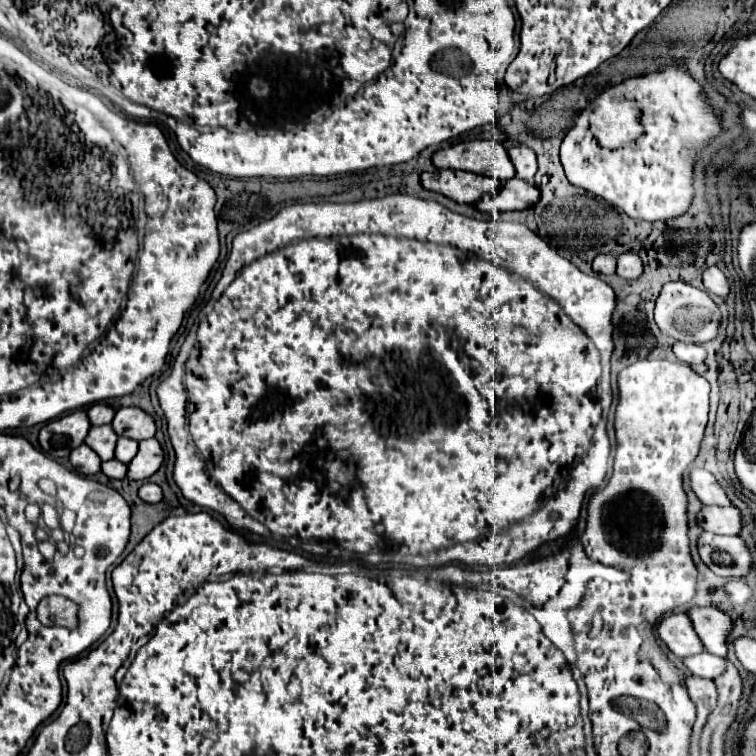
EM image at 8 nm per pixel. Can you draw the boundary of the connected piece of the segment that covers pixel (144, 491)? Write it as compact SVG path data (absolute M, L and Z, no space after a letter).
M144 483L140 487L140 497L146 503L160 503L162 501L162 489L156 483Z

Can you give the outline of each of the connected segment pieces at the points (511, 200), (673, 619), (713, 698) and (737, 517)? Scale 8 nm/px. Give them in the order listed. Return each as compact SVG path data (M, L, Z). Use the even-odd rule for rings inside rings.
M518 177L506 181L502 189L488 201L482 203L478 209L488 211L488 213L502 213L502 211L520 211L520 209L530 209L536 205L540 199L540 189L532 183L526 183Z
M680 611L670 617L664 617L656 633L668 645L668 649L678 657L690 657L706 651L700 637L694 633L694 627L690 625L688 613Z
M686 677L686 689L696 703L698 709L698 719L694 723L694 733L700 733L700 725L706 725L708 715L714 711L716 701L718 701L718 691L712 679L702 679L702 677Z
M702 507L698 513L698 523L704 531L718 535L740 535L742 513L738 507Z

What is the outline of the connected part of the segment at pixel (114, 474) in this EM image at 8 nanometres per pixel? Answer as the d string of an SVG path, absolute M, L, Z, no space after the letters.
M110 459L110 461L102 463L102 473L108 475L110 479L122 479L122 477L126 477L126 471L128 471L128 465L120 463L118 459Z

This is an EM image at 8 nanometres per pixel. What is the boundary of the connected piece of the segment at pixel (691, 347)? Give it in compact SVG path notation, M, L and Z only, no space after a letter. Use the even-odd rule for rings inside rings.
M676 343L674 345L674 355L688 365L700 365L700 363L704 363L708 353L706 353L704 347L694 345L694 343Z

